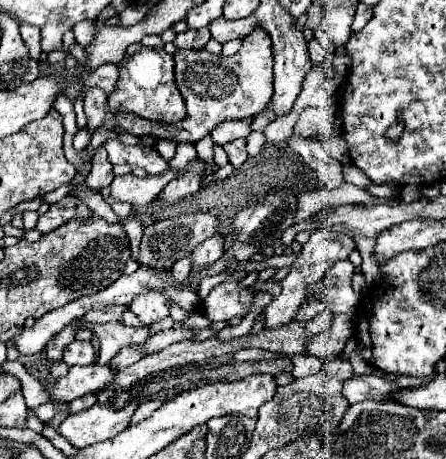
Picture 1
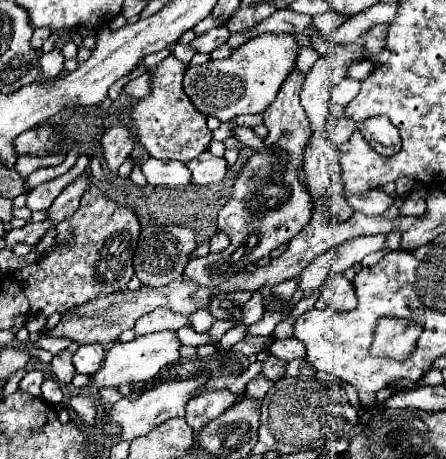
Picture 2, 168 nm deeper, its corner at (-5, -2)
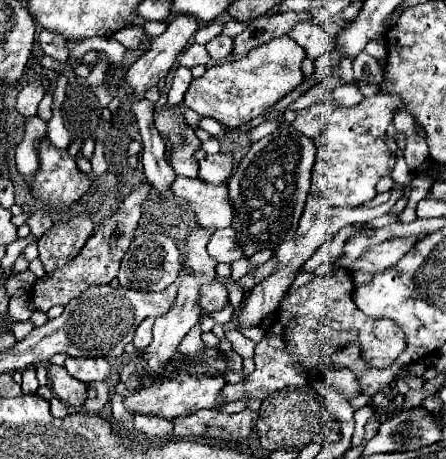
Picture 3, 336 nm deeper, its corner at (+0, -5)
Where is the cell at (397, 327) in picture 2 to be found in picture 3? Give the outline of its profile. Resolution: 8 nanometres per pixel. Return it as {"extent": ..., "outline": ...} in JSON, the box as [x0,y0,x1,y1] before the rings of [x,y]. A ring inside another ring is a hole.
{"extent":[223,270,405,402],"outline":[[[335,270],[327,276],[315,276],[309,284],[305,284],[297,290],[289,290],[281,302],[281,306],[275,314],[275,320],[269,326],[267,334],[255,346],[253,374],[249,374],[239,384],[227,384],[223,388],[223,396],[227,396],[227,402],[265,400],[269,394],[273,394],[277,390],[311,386],[317,378],[319,378],[319,382],[323,382],[325,388],[343,394],[345,400],[359,396],[359,380],[355,380],[355,374],[347,372],[347,368],[335,368],[335,370],[331,368],[331,360],[327,360],[327,356],[331,356],[331,348],[343,348],[343,344],[349,344],[349,340],[359,340],[363,346],[363,360],[365,362],[369,362],[373,366],[389,366],[405,350],[405,336],[395,322],[389,319],[373,320],[373,318],[365,316],[363,312],[359,312],[359,308],[355,308],[355,302],[353,302],[353,288],[355,288],[355,284],[353,284],[351,272]]]}

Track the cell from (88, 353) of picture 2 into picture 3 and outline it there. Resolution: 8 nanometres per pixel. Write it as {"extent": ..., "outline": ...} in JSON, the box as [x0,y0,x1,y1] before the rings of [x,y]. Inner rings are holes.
{"extent":[65,358,111,384],"outline":[[[67,358],[65,370],[73,378],[77,378],[85,384],[91,384],[91,382],[107,380],[107,376],[111,372],[111,366],[105,358]]]}

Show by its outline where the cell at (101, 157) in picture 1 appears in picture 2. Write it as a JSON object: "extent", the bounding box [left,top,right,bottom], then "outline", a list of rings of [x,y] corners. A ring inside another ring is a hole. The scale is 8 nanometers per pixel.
{"extent":[100,123,134,175],"outline":[[[118,123],[104,131],[104,137],[100,139],[100,143],[102,143],[106,165],[116,175],[118,167],[130,157],[130,151],[134,149],[132,133],[124,123]]]}

